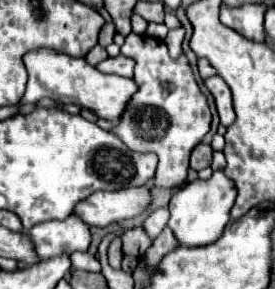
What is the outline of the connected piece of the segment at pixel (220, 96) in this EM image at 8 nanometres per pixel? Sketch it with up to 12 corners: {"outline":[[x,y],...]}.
{"outline":[[207,77],[221,123],[235,121],[231,91],[221,77]]}

